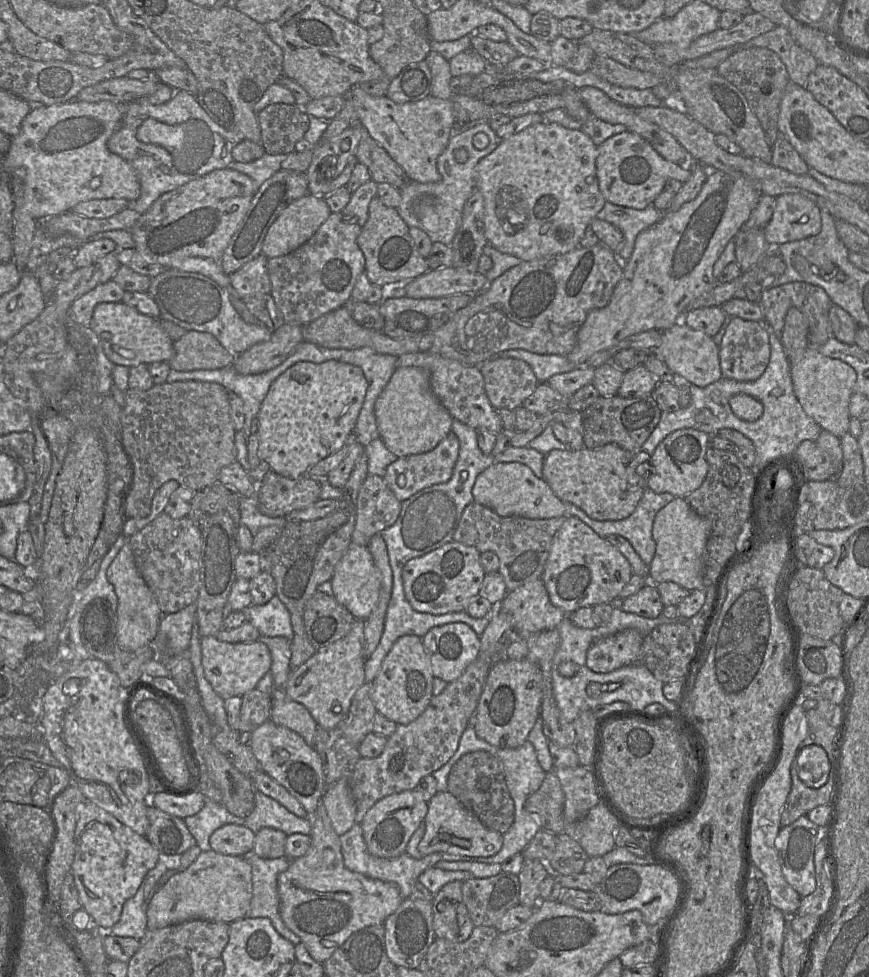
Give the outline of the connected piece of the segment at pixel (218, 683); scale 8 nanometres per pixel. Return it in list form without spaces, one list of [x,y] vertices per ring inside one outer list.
[[[215,636],[201,637],[201,662],[206,680],[221,698],[243,694],[256,688],[258,681],[271,667],[269,648],[260,641],[229,643],[216,639]]]

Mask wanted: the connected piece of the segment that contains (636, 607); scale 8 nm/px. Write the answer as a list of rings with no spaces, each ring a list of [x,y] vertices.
[[[647,579],[646,585],[644,585],[637,593],[623,600],[618,600],[616,604],[625,612],[633,613],[649,619],[657,618],[661,615],[664,608],[659,592],[656,588],[657,584],[659,583],[653,583],[649,579]]]

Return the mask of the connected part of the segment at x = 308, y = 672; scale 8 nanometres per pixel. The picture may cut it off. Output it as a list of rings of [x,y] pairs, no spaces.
[[[356,620],[349,633],[333,644],[317,650],[308,660],[293,669],[283,690],[289,698],[302,704],[318,727],[337,728],[349,711],[357,690],[365,682],[364,621]]]

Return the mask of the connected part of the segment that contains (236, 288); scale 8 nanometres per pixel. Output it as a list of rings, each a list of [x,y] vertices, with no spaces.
[[[260,254],[229,275],[231,291],[239,298],[255,294],[270,294],[267,260]]]

